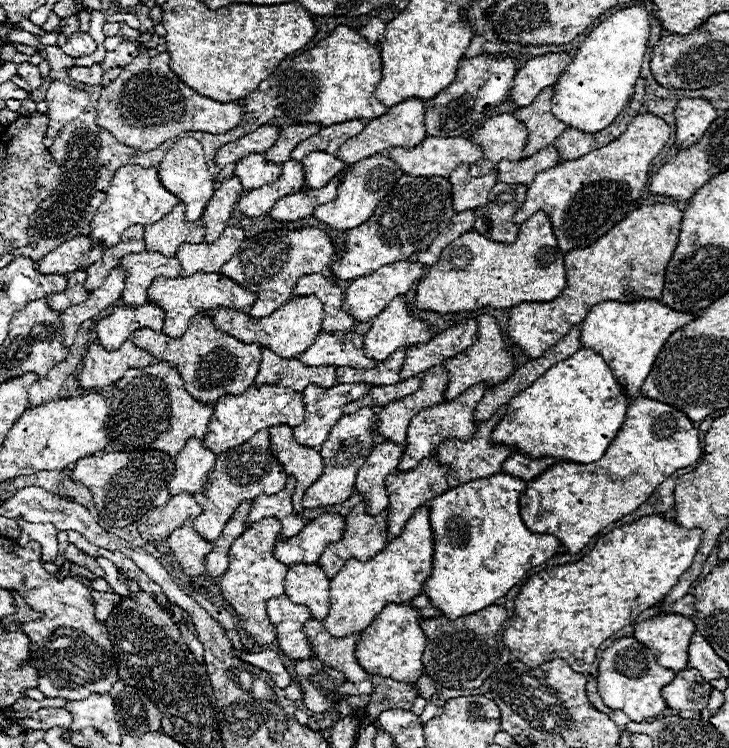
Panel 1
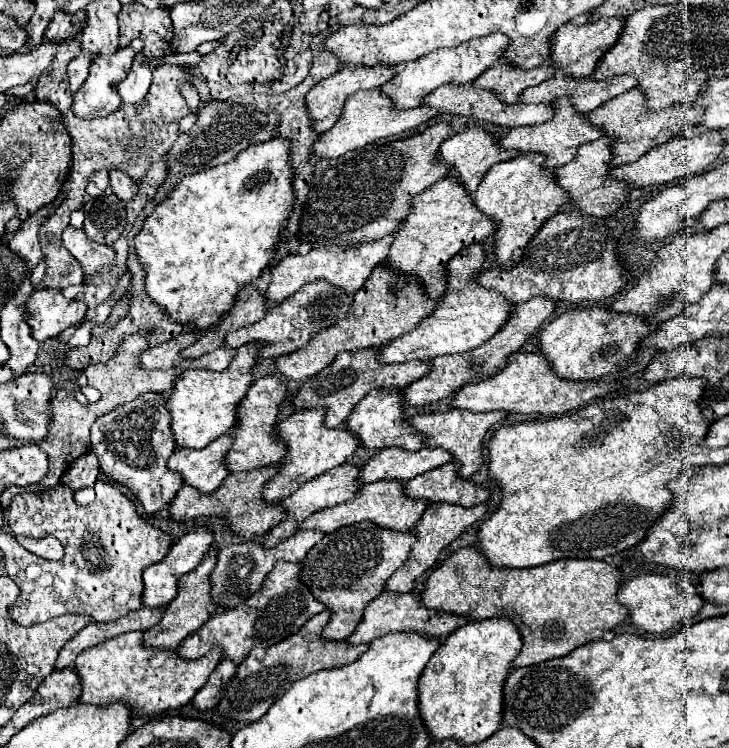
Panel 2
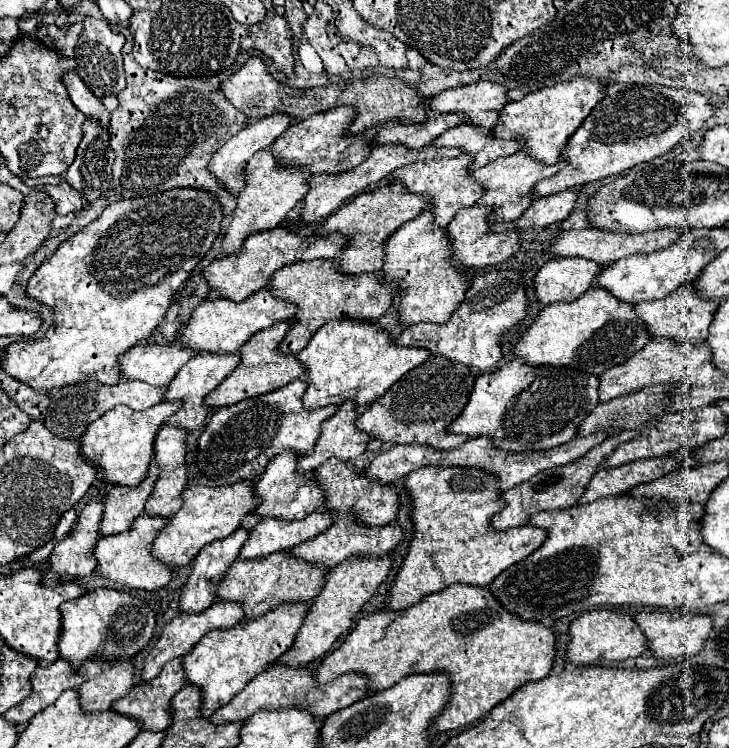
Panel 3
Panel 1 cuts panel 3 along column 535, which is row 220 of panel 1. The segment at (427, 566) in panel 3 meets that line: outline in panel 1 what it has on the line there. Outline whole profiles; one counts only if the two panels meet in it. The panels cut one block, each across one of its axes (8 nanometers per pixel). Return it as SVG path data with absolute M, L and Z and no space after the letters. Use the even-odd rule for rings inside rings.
M538 210L532 214L522 226L516 242L504 244L484 238L478 232L468 232L456 238L446 250L440 254L440 260L428 268L416 288L416 306L420 310L434 310L442 314L450 312L472 312L482 306L492 308L512 308L520 302L550 302L566 288L566 268L564 268L564 254L558 248L552 222L546 212Z

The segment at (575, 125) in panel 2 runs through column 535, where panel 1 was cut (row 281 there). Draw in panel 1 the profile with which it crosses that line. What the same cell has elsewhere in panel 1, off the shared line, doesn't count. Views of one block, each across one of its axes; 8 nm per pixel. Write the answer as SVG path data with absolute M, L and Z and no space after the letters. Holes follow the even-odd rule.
M140 252L140 254L126 254L120 262L128 270L126 286L122 292L122 300L126 306L140 306L148 298L150 282L158 276L176 278L180 274L178 258L168 258L158 252Z

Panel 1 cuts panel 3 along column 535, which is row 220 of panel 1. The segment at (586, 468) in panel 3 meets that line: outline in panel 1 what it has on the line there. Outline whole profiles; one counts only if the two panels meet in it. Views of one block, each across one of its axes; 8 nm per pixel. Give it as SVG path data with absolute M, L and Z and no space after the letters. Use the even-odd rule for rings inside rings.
M496 184L490 194L490 202L482 208L476 208L474 230L484 238L494 242L510 244L518 236L518 224L514 224L514 214L526 200L524 184Z

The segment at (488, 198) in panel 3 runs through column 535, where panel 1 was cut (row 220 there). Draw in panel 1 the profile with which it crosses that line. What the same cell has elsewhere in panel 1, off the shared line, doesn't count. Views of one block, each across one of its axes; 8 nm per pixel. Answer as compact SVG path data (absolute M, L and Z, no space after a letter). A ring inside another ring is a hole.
M178 202L160 222L146 226L144 230L146 250L174 256L184 242L200 244L204 240L204 226L200 222L184 220L184 202Z

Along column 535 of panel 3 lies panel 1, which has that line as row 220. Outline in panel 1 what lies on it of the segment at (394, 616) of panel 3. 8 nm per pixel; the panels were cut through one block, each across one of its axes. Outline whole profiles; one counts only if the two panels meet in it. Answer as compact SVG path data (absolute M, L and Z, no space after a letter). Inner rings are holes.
M644 204L632 210L622 222L618 222L608 234L598 238L592 246L570 250L564 254L566 264L566 288L560 296L556 296L550 302L524 302L510 310L508 320L508 332L510 338L520 346L520 350L530 356L538 358L544 354L552 344L556 344L560 338L568 334L568 330L584 320L584 316L590 312L592 306L606 302L606 300L620 300L620 302L634 302L640 298L660 298L664 290L664 272L666 266L676 250L678 244L678 230L680 230L682 210L678 210L674 204Z

